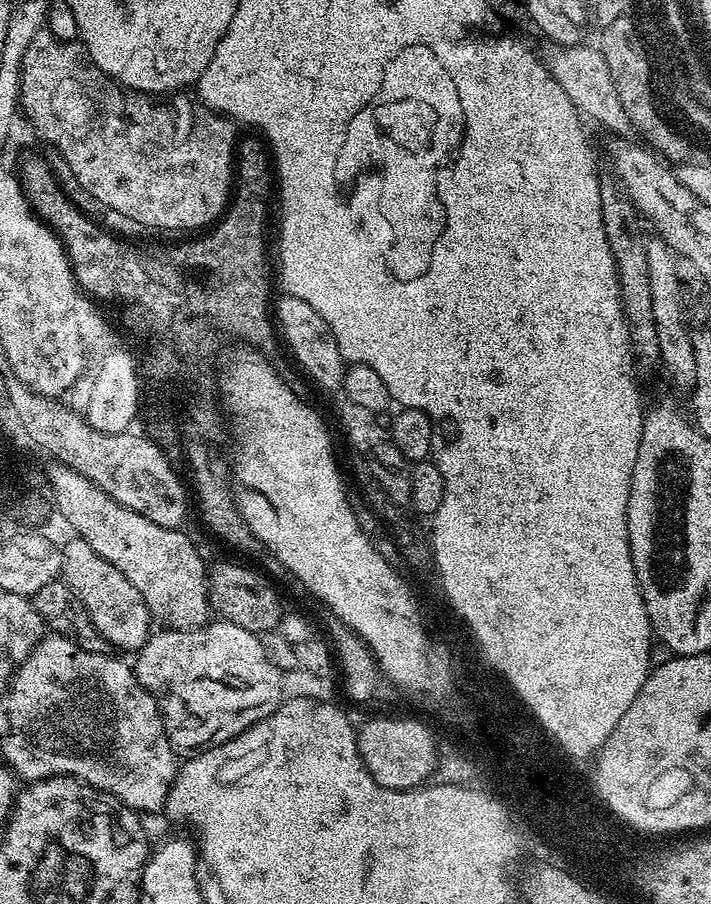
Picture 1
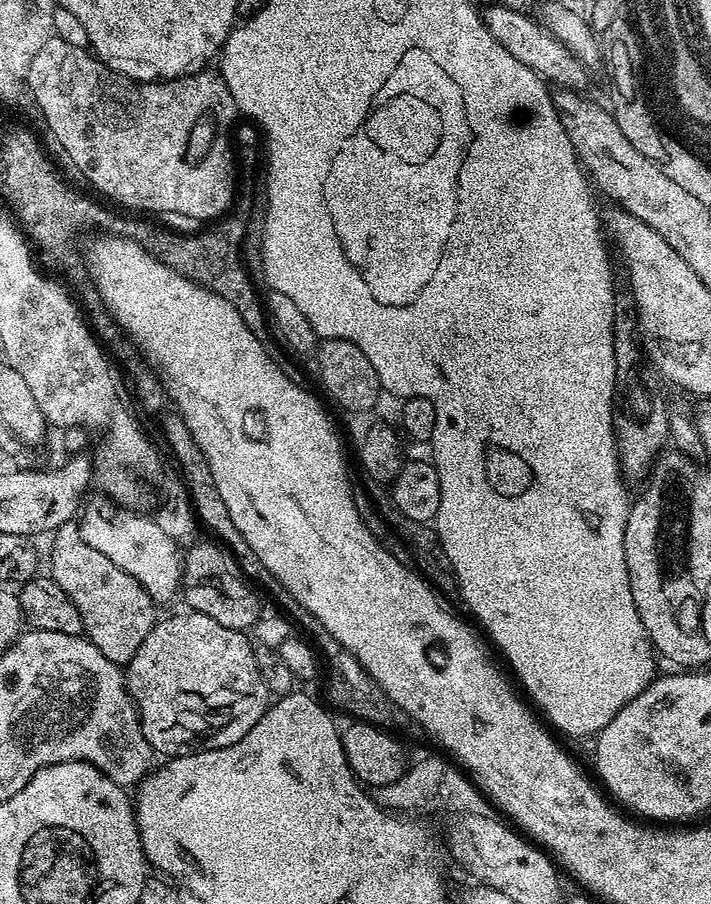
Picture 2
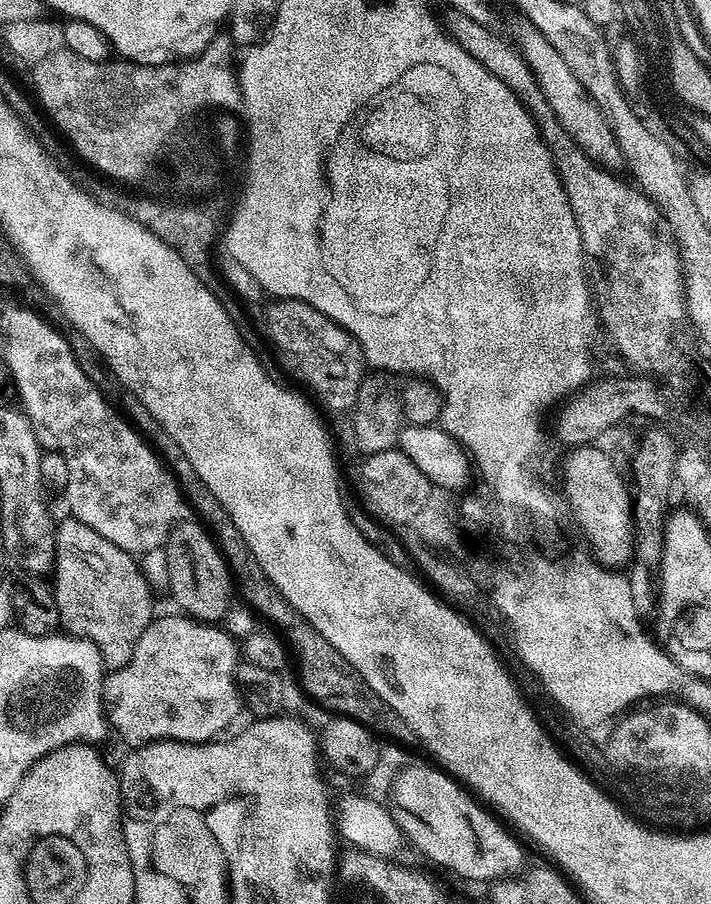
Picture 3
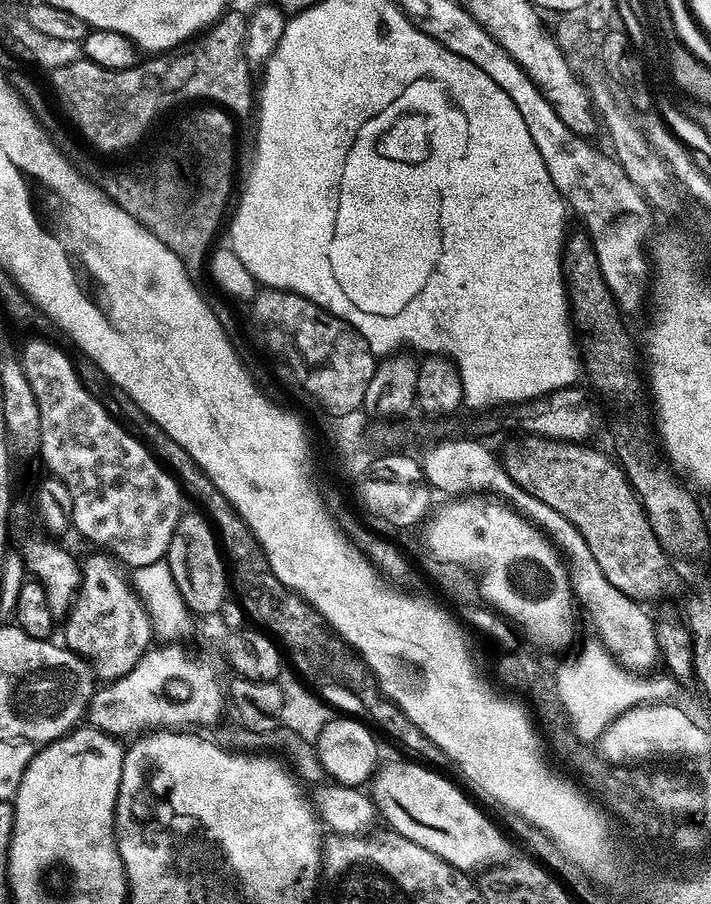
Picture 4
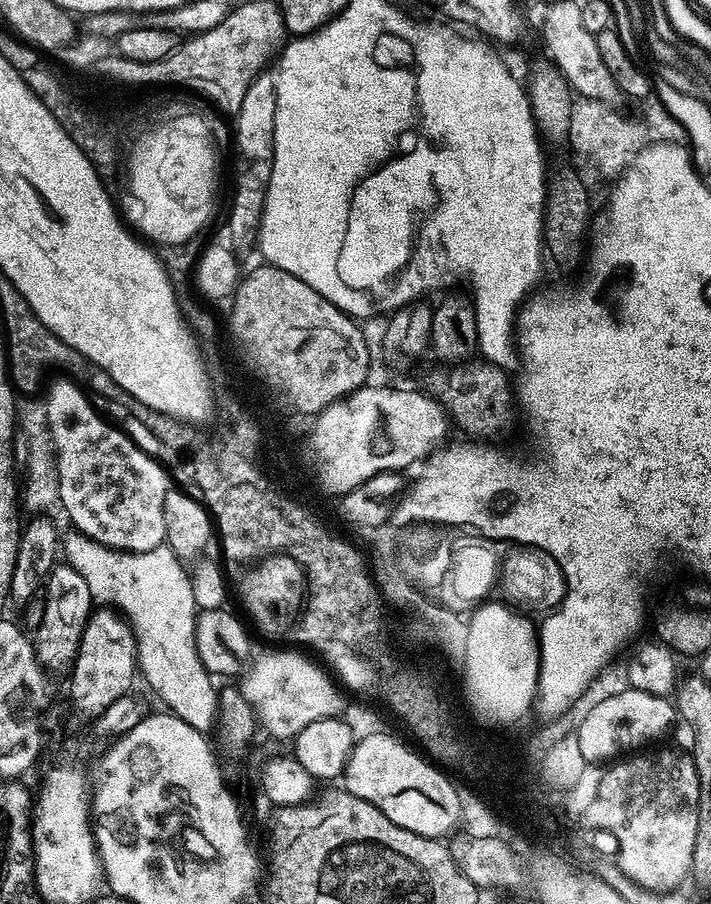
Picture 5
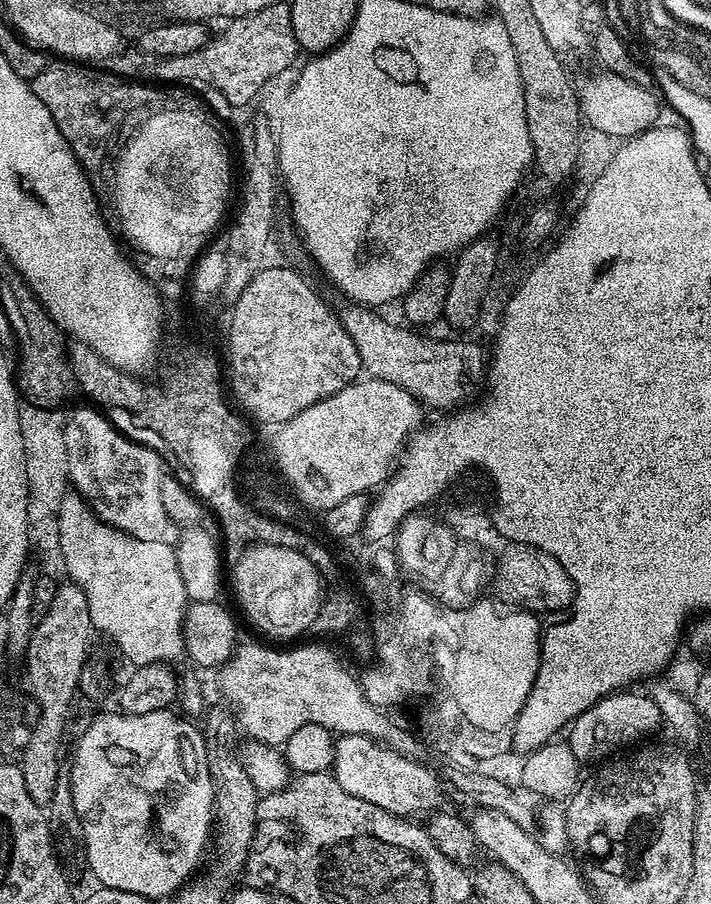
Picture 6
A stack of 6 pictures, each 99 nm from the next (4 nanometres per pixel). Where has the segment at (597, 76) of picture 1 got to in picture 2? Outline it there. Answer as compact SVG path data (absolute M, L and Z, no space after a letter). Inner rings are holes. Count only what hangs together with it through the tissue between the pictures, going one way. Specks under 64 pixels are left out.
M496 2L488 9L483 9L482 15L486 30L490 30L494 38L498 38L498 44L506 46L506 50L510 50L510 54L514 54L518 62L530 66L530 70L543 76L545 81L554 86L557 84L555 87L560 90L584 90L587 86L589 69L577 56L570 54L570 50L566 50L566 46L562 46L558 38L550 35L539 19L532 17L531 20L528 14L510 10L503 2Z

